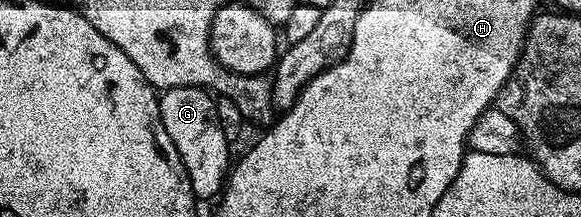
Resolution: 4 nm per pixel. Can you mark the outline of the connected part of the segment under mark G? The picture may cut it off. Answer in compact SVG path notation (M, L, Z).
M181 86L164 90L158 99L158 107L164 132L172 136L172 144L176 144L180 160L184 160L184 168L188 172L188 180L192 184L195 199L217 199L232 169L232 157L230 158L232 143L224 136L224 128L220 128L218 108L211 91L200 86Z

